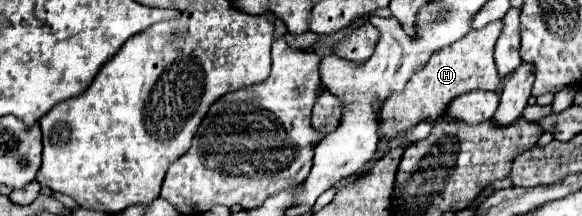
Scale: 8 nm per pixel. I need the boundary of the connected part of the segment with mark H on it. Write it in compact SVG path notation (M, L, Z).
M502 20L490 22L480 30L470 30L462 40L434 52L424 68L408 80L406 88L382 104L378 124L380 138L390 140L394 134L404 132L418 122L444 118L450 100L456 96L472 90L496 90L500 86L500 76L494 68L494 40L498 40L498 32L502 32Z

